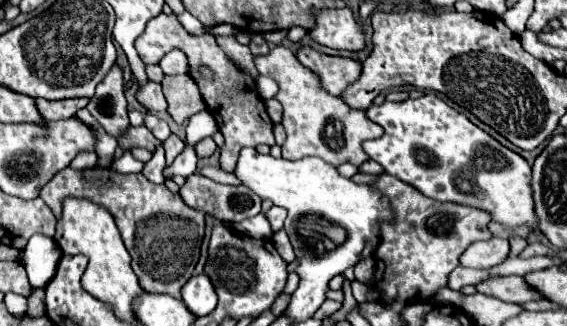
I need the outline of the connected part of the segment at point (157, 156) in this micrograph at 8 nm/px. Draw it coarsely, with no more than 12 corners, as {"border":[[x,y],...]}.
{"border":[[164,150],[144,162],[142,174],[150,182],[162,184]]}

